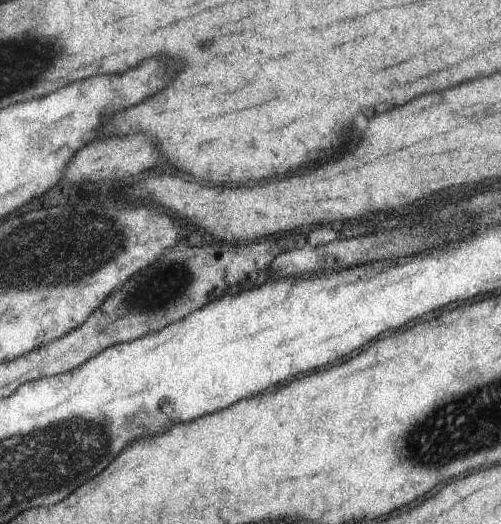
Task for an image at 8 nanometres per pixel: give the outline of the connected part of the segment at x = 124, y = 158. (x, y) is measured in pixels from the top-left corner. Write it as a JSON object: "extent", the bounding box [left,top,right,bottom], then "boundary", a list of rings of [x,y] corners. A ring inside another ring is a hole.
{"extent":[64,134,160,182],"boundary":[[[132,134],[132,136],[116,136],[116,138],[102,138],[96,142],[86,144],[80,152],[76,152],[76,156],[68,162],[64,176],[68,182],[100,182],[100,180],[120,180],[126,178],[130,174],[138,174],[146,168],[152,168],[156,162],[160,160],[160,154],[156,150],[156,144],[152,144],[152,138],[148,136],[140,136],[140,134]]]}

